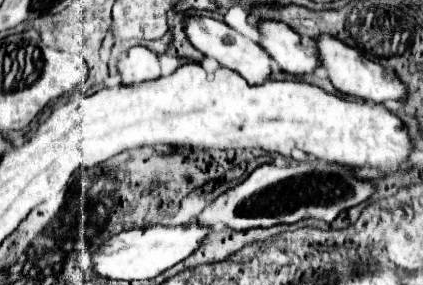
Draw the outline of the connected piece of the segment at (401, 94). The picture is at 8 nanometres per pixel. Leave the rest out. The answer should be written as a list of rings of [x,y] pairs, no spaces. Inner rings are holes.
[[[321,34],[319,38],[315,38],[315,44],[317,44],[317,50],[319,50],[321,68],[327,72],[327,78],[339,90],[339,94],[355,96],[355,98],[363,98],[363,100],[373,100],[373,102],[379,102],[379,104],[385,102],[385,100],[403,100],[405,98],[407,88],[403,88],[403,84],[397,80],[393,70],[381,68],[379,64],[363,58],[357,50],[339,42],[331,34]]]

